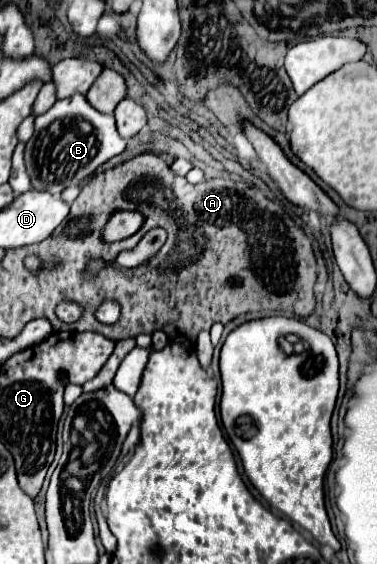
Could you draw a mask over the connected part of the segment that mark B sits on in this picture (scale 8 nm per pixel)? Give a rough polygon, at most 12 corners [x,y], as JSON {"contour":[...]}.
{"contour":[[86,96],[34,120],[32,190],[60,196],[124,148]]}

